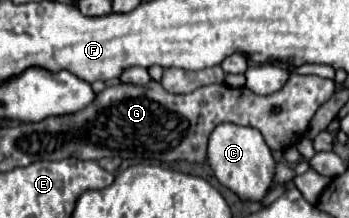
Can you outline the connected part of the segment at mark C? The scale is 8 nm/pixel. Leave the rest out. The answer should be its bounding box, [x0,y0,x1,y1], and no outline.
[207,122,275,200]

